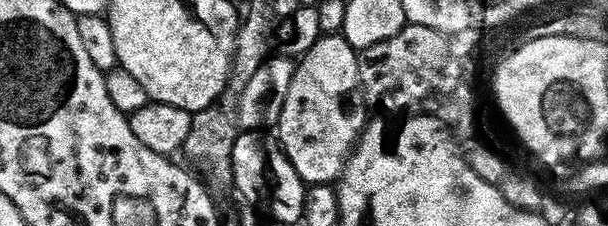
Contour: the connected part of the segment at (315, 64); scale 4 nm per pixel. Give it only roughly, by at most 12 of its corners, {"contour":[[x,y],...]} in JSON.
{"contour":[[359,51],[297,59],[276,142],[303,183],[337,183],[368,106]]}

